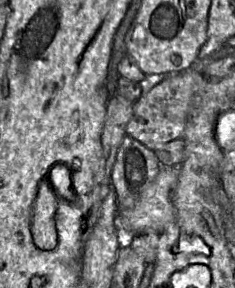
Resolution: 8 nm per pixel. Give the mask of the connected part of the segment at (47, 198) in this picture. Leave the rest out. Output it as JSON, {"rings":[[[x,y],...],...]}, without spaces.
{"rings":[[[48,178],[41,181],[33,205],[30,230],[34,244],[41,250],[53,250],[57,245],[54,215],[58,196]]]}

